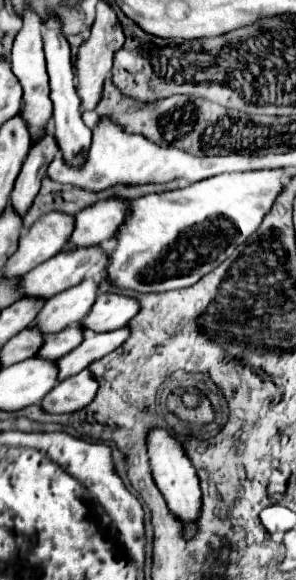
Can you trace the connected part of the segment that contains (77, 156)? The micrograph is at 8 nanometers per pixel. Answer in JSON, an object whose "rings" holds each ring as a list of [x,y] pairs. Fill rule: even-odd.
{"rings":[[[49,18],[45,22],[43,42],[45,42],[45,58],[47,58],[47,72],[49,72],[49,84],[51,84],[51,100],[53,100],[53,120],[51,120],[53,136],[63,154],[63,160],[73,168],[81,168],[87,162],[87,152],[91,146],[93,132],[81,120],[81,108],[79,108],[81,100],[75,92],[71,50],[69,50],[69,42],[65,40],[65,36],[61,32],[61,24],[57,18]]]}

